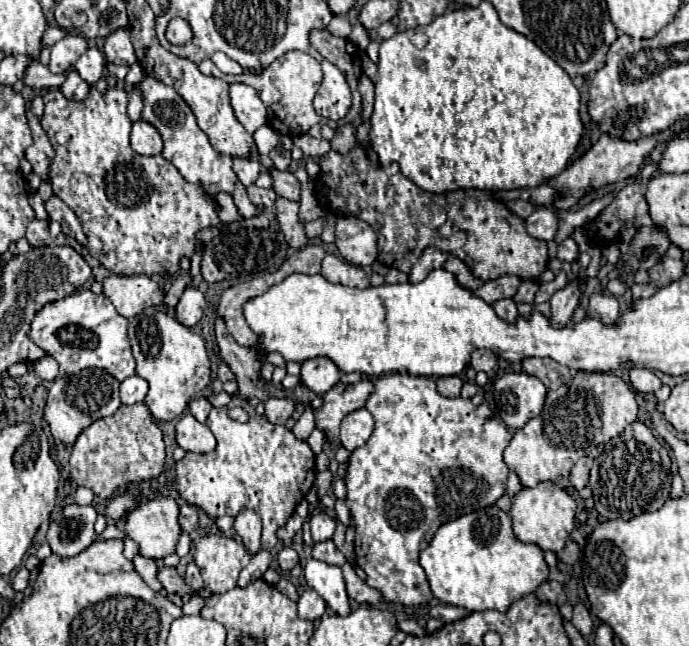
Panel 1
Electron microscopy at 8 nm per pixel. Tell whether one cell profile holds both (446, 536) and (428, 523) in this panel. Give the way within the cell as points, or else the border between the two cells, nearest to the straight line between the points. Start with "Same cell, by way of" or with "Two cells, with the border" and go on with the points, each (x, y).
Two cells, with the border (434, 597), (425, 570), (420, 564), (421, 551), (429, 546), (441, 525), (454, 521), (463, 515), (473, 513), (473, 511), (496, 506)

